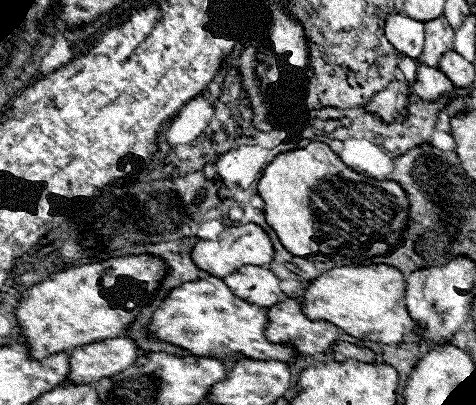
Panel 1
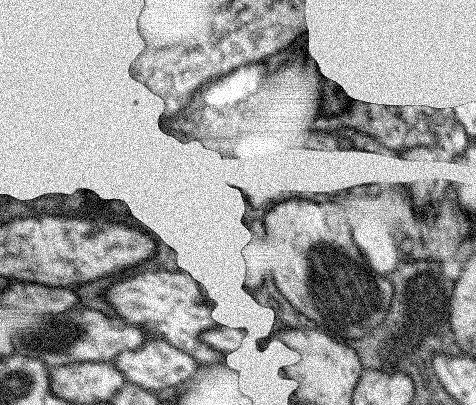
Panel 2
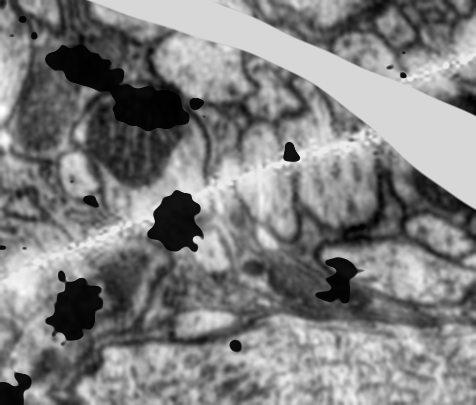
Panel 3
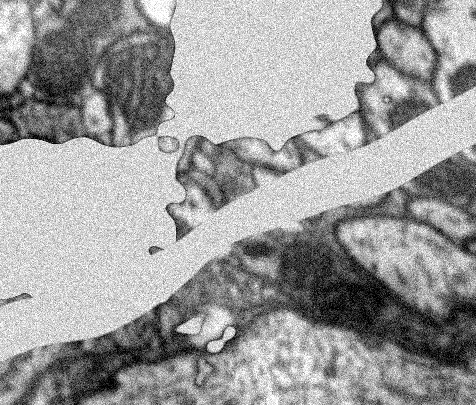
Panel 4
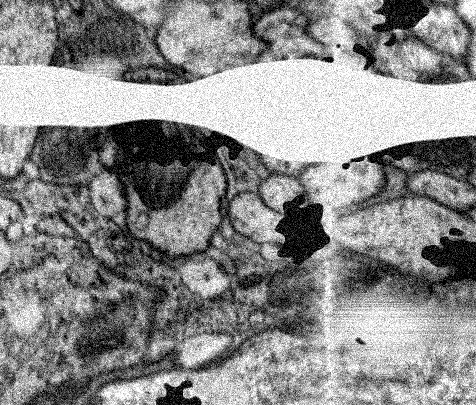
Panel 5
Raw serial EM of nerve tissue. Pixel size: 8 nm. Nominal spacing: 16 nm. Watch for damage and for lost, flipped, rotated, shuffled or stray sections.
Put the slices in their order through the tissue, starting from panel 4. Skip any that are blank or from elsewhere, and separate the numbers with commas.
4, 5, 3, 2, 1

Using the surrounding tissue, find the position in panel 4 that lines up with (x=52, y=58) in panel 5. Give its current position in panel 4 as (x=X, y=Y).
(x=31, y=54)

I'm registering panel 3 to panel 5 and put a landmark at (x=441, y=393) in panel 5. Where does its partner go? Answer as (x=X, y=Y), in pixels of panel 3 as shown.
(x=431, y=368)

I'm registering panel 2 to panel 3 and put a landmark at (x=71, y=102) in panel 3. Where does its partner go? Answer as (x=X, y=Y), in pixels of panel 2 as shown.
(x=402, y=306)

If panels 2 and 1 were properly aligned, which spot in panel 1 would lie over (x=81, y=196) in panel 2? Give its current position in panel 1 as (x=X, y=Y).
(x=76, y=245)

